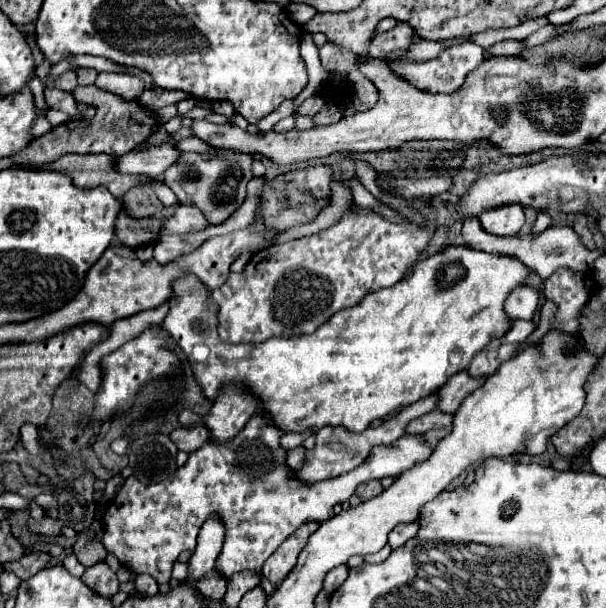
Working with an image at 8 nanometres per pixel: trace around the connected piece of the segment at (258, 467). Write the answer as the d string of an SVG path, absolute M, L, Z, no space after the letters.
M259 411L229 441L219 443L217 439L207 439L197 451L189 453L187 463L179 467L165 481L145 485L137 481L135 477L125 479L125 485L121 487L117 497L109 501L105 517L103 517L105 519L103 545L107 553L113 553L121 561L123 567L135 573L149 573L157 583L169 583L171 567L177 561L177 557L183 551L195 551L195 545L197 545L195 539L197 539L201 525L213 515L217 515L225 525L225 543L223 543L219 557L215 559L215 569L225 577L231 577L233 573L239 573L239 571L253 571L255 575L261 575L265 559L293 531L297 531L297 527L301 527L307 521L319 521L319 523L329 521L335 515L333 507L349 501L357 485L371 481L371 479L383 479L387 475L397 477L399 473L407 471L411 463L417 463L417 459L427 459L427 455L433 451L427 443L423 443L421 437L405 435L403 439L397 439L395 443L387 447L375 447L375 451L371 451L371 455L367 457L367 463L363 463L355 471L349 471L347 475L317 481L317 483L307 483L295 477L289 465L285 463L287 451L285 447L281 447L283 433L285 431L277 427L269 415Z

